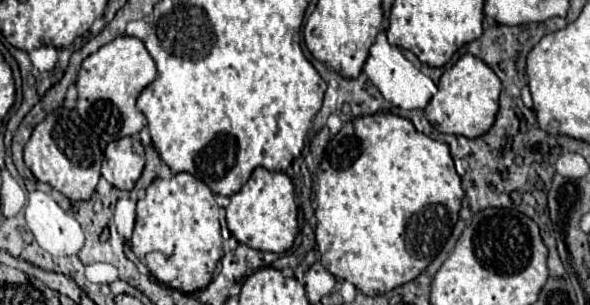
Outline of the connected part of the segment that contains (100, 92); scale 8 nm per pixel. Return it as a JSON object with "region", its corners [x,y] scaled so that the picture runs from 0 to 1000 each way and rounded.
{"region":[[[200,118],[197,131],[176,144],[169,164],[153,177],[139,203],[129,262],[132,289],[129,361],[136,387],[176,466],[193,466],[210,446],[234,446],[234,433],[247,413],[247,387],[234,361],[231,321],[261,256],[264,256],[264,216],[244,144],[224,118]]]}

